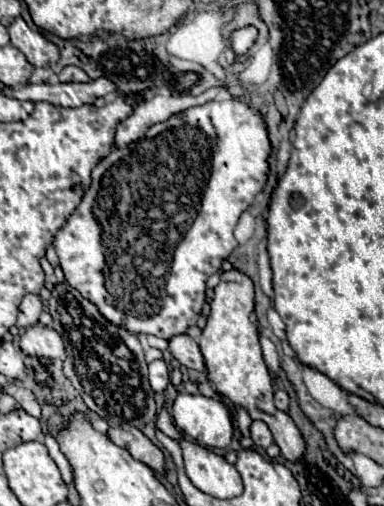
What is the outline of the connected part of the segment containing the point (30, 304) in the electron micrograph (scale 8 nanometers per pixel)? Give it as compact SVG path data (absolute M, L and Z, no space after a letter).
M27 295L23 297L21 305L19 305L19 321L17 321L17 327L31 327L39 321L39 313L41 313L43 305L41 305L41 299L37 295Z

